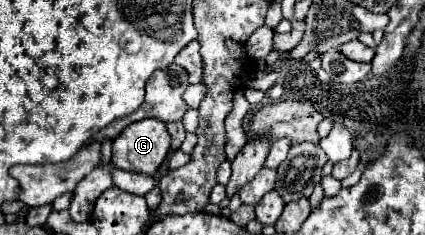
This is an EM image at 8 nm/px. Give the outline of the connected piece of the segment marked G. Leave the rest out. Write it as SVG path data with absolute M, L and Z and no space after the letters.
M141 120L129 124L113 140L113 166L129 172L153 176L169 152L171 140L161 120Z

